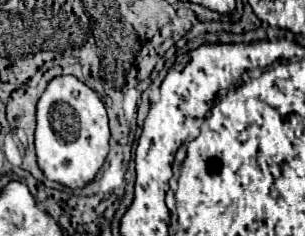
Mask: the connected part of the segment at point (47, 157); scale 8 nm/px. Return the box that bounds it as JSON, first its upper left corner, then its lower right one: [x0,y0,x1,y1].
[35,76,109,188]

